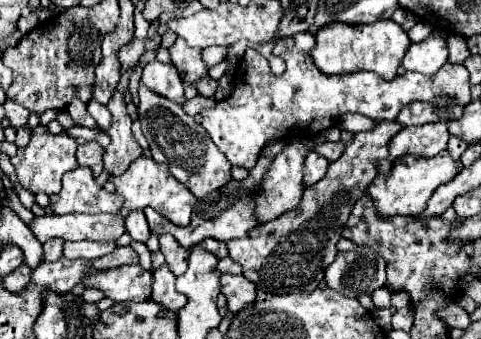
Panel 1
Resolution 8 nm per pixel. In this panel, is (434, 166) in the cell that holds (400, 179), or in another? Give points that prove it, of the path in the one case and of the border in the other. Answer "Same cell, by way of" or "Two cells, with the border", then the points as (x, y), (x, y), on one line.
Same cell, by way of (415, 173)

